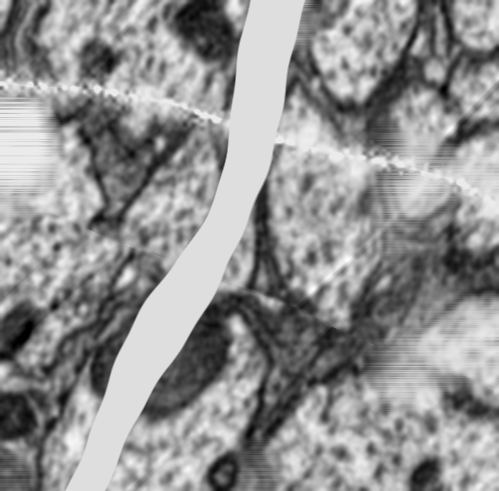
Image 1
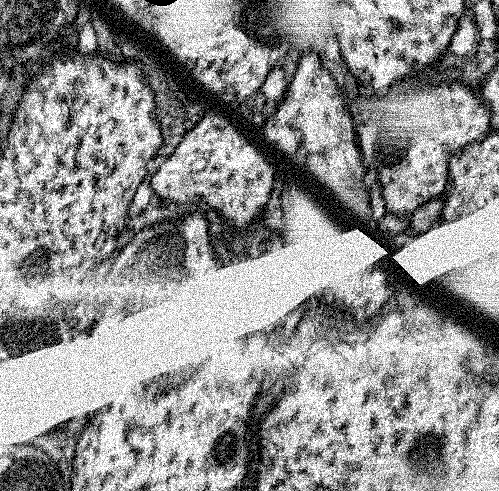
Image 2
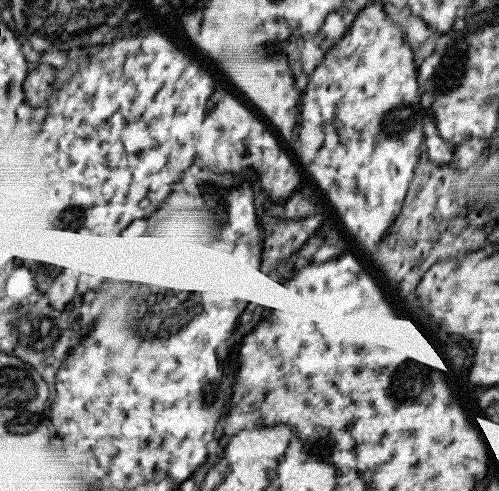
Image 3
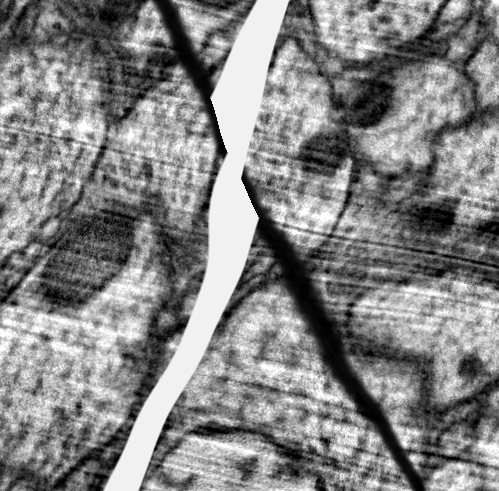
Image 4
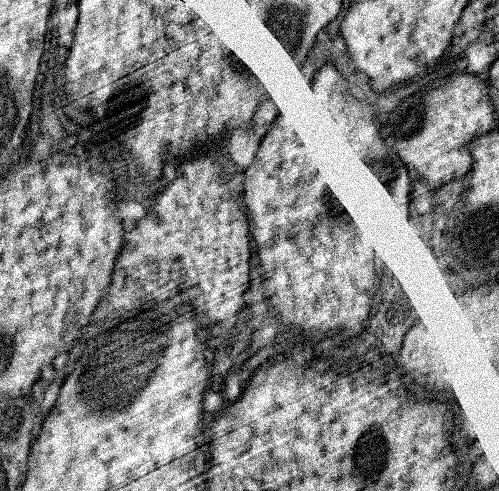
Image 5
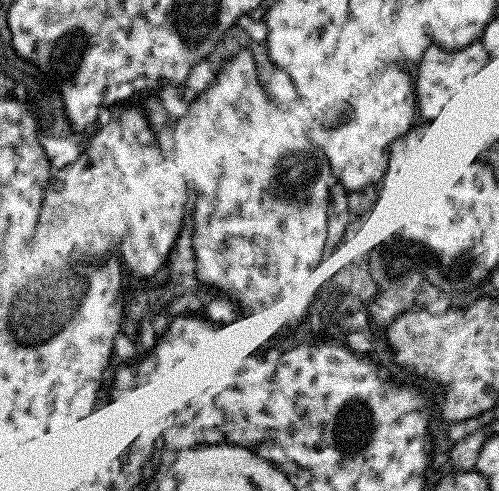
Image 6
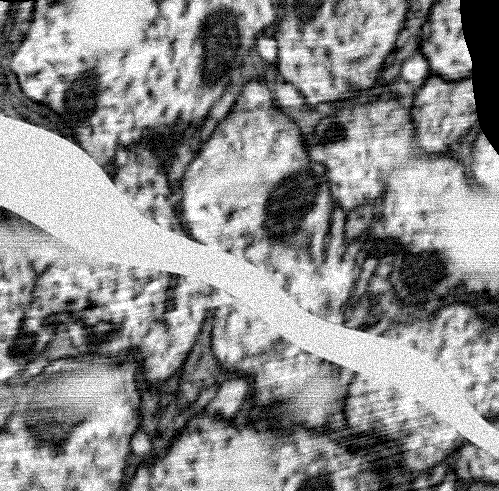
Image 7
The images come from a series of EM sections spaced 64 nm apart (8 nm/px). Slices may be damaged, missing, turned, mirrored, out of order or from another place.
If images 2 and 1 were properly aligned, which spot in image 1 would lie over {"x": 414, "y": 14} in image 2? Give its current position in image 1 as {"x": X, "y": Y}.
{"x": 377, "y": 29}

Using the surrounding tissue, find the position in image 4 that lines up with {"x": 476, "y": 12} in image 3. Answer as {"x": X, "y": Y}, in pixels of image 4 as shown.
{"x": 399, "y": 43}

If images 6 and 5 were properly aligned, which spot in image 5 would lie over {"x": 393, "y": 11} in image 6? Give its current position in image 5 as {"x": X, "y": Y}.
{"x": 464, "y": 9}

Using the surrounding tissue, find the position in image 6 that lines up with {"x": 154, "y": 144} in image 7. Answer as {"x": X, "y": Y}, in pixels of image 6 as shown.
{"x": 132, "y": 107}

